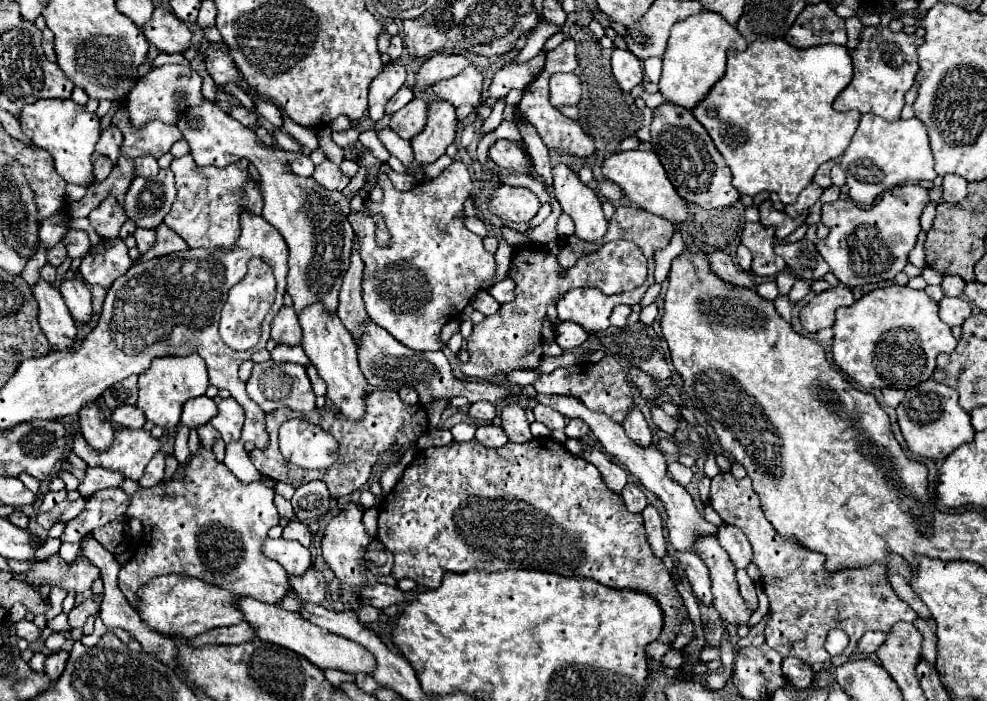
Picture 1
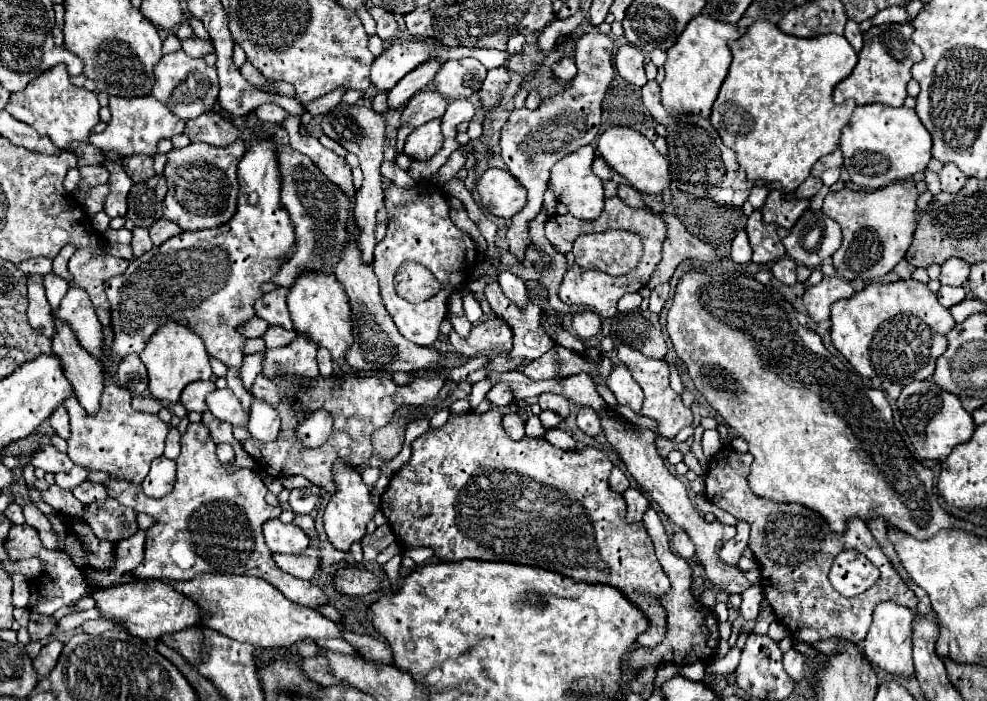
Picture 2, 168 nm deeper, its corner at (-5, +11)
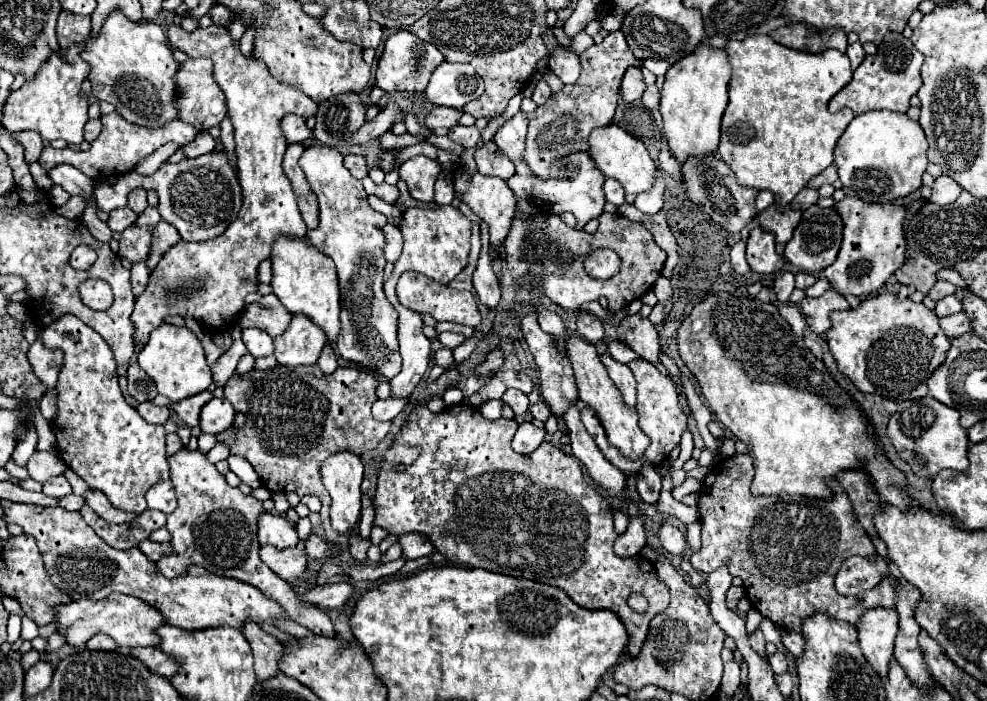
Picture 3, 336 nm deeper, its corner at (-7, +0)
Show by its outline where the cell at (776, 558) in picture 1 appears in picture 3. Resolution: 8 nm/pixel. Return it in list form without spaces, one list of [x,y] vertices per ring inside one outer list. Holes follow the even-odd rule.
[[[733,455],[727,459],[721,459],[715,467],[711,467],[709,475],[703,481],[703,487],[699,491],[699,523],[701,523],[701,539],[703,547],[701,551],[693,553],[689,557],[695,571],[715,571],[717,565],[723,565],[723,557],[729,557],[729,573],[733,577],[743,579],[745,595],[753,609],[757,609],[763,617],[771,619],[781,629],[793,629],[801,631],[801,621],[817,611],[827,611],[835,619],[843,619],[849,623],[857,623],[865,609],[871,607],[893,607],[895,599],[895,587],[889,579],[883,579],[877,587],[871,591],[865,591],[855,597],[839,595],[835,591],[833,579],[837,575],[837,569],[841,567],[841,561],[853,555],[873,557],[875,547],[869,539],[869,535],[859,527],[859,521],[855,519],[853,507],[847,499],[847,493],[839,485],[837,479],[831,479],[827,487],[835,491],[831,499],[807,499],[805,495],[771,495],[771,497],[753,497],[749,487],[753,479],[753,461],[749,455]]]

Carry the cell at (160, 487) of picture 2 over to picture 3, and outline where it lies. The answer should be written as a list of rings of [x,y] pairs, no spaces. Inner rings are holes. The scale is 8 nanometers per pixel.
[[[171,479],[161,481],[147,491],[147,505],[149,505],[149,509],[157,509],[163,513],[175,511],[177,499],[175,499],[175,487],[173,487]]]

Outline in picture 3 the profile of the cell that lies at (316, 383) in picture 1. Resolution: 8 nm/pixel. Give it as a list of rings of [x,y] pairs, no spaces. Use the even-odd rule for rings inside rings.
[[[325,345],[325,347],[323,347],[323,353],[321,353],[321,357],[319,357],[317,365],[321,367],[321,371],[323,371],[325,375],[331,375],[331,373],[339,367],[339,365],[337,365],[337,355],[335,355],[335,349],[333,349],[331,345]]]

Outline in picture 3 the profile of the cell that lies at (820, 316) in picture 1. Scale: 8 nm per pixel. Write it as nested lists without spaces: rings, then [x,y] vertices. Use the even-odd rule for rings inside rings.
[[[829,289],[827,293],[823,293],[817,299],[805,297],[799,303],[799,307],[801,307],[801,313],[803,313],[807,325],[811,327],[811,331],[821,335],[821,333],[825,333],[831,327],[829,313],[835,311],[835,309],[849,309],[849,303],[835,289]]]

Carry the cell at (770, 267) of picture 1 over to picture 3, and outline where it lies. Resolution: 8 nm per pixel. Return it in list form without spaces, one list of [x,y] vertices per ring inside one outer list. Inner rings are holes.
[[[753,227],[747,241],[747,261],[755,273],[777,273],[783,267],[783,257],[775,253],[775,235]]]

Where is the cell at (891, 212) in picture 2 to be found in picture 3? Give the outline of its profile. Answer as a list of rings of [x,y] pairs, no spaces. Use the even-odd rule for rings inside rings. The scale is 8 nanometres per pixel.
[[[845,197],[835,205],[839,215],[843,217],[843,245],[833,265],[829,265],[823,275],[831,283],[831,287],[841,295],[869,295],[879,291],[885,281],[903,265],[905,261],[905,235],[903,235],[903,219],[905,207],[901,205],[879,205],[879,203],[863,203],[857,197]]]

